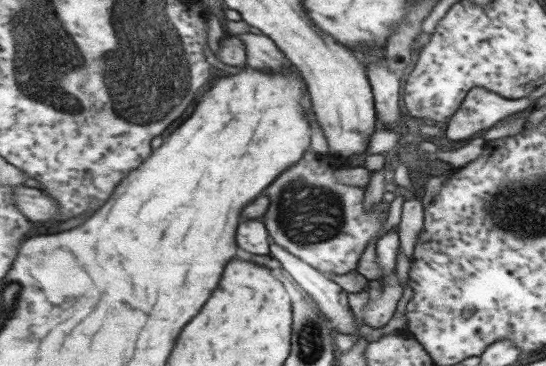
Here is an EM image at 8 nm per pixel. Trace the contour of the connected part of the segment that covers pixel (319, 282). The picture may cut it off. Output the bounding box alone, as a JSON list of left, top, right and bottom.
[270,244,358,335]

